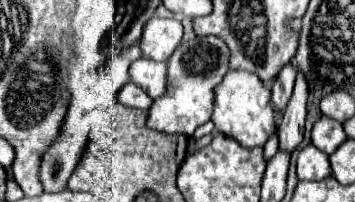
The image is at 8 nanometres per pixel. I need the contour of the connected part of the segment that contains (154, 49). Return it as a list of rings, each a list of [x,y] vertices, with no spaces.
[[[152,16],[144,24],[140,38],[140,50],[144,58],[166,62],[182,38],[182,22],[176,18],[158,18]]]

